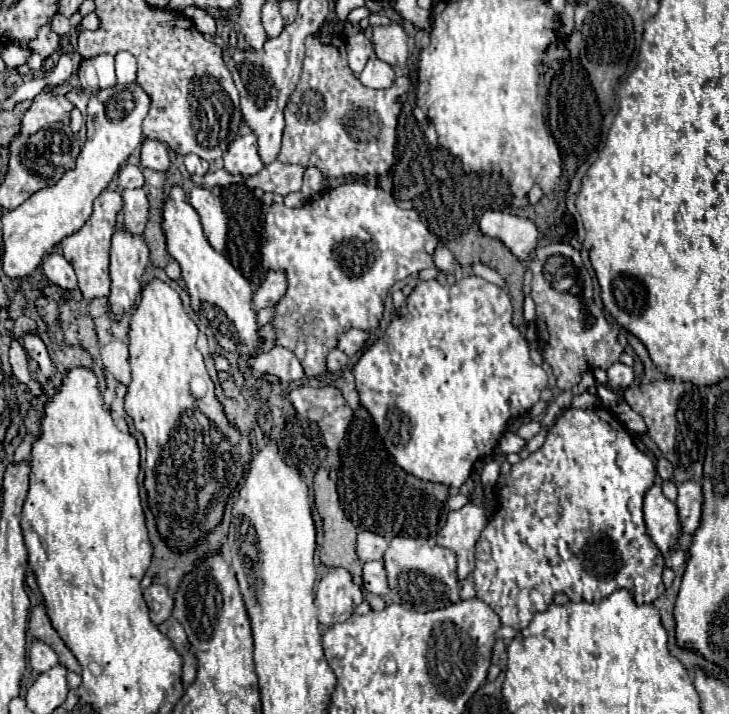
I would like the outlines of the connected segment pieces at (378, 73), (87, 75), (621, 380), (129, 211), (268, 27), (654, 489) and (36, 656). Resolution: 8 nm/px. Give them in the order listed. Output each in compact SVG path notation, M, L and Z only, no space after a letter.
M374 53L370 55L364 71L360 73L360 83L366 85L366 87L372 87L372 89L386 89L386 87L392 87L394 83L394 71L388 63L380 61Z
M110 55L83 59L79 71L80 86L84 90L103 90L116 85L114 57Z
M614 363L610 369L608 369L608 387L612 391L624 391L628 389L630 385L634 383L634 371L632 367L624 365L624 363Z
M126 189L122 197L124 197L122 219L126 231L132 235L142 235L148 219L148 197L144 189Z
M266 3L262 7L262 25L264 25L264 31L266 31L268 37L278 37L282 33L284 21L280 17L276 3Z
M652 485L644 497L644 519L652 541L668 555L680 535L680 523L676 505L664 497L660 485Z
M34 641L32 647L30 647L28 661L30 661L32 671L44 673L44 671L48 671L50 667L58 665L58 655L56 655L48 645L44 645L44 643L40 643L40 641Z

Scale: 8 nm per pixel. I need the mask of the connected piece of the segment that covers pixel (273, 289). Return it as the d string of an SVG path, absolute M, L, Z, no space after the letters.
M270 271L264 279L264 283L258 287L258 291L252 297L252 305L254 309L264 309L264 307L272 307L276 305L286 291L286 279L284 273L276 273Z

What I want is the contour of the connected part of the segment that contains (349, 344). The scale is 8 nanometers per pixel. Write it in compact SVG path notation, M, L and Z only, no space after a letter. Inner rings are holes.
M360 329L346 331L338 339L338 349L342 349L346 355L354 355L354 353L358 353L362 349L362 345L366 343L366 339L368 339L368 333L362 333Z

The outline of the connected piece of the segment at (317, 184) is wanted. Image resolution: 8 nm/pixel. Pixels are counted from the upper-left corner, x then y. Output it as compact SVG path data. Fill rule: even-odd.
M308 167L304 173L304 185L302 185L302 195L306 199L314 199L326 191L326 183L322 173L316 167Z

